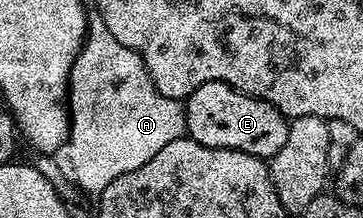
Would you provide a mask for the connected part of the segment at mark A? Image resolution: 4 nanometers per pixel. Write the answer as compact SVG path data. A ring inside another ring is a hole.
M97 16L88 21L87 36L83 39L83 46L79 49L79 55L75 58L75 63L71 69L69 113L71 115L71 135L67 137L65 155L67 154L68 160L71 161L71 170L75 173L76 184L91 196L98 196L105 188L109 188L109 184L113 184L113 180L117 180L117 176L125 176L125 172L133 172L133 168L141 168L141 164L153 160L153 156L157 156L157 152L161 152L161 148L165 148L165 144L173 144L173 140L184 137L187 129L187 111L184 103L178 98L170 98L157 92L157 88L145 68L143 57L137 52L125 48L125 44L121 44L121 40L115 39L113 32L109 32L109 28L105 28L105 20L101 20Z

